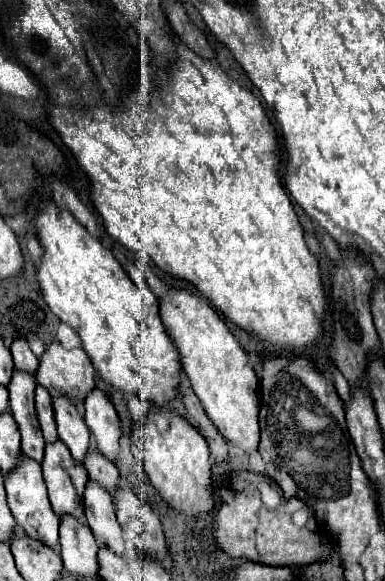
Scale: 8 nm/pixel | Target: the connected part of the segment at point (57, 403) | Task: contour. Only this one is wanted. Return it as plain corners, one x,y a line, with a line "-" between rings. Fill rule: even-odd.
67,397
53,399
53,407
55,407
59,439
67,445
67,449
71,451
71,457
83,465
85,455
91,449
91,431
87,429
83,415
77,411
73,401

